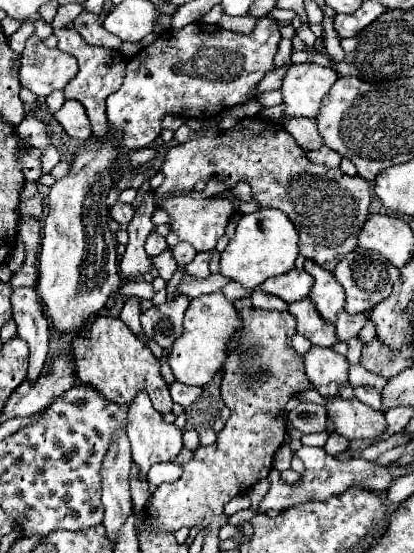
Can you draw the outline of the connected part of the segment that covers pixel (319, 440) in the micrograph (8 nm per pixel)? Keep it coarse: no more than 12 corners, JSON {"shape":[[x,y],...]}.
{"shape":[[326,431],[303,434],[302,445],[323,447],[329,437]]}

